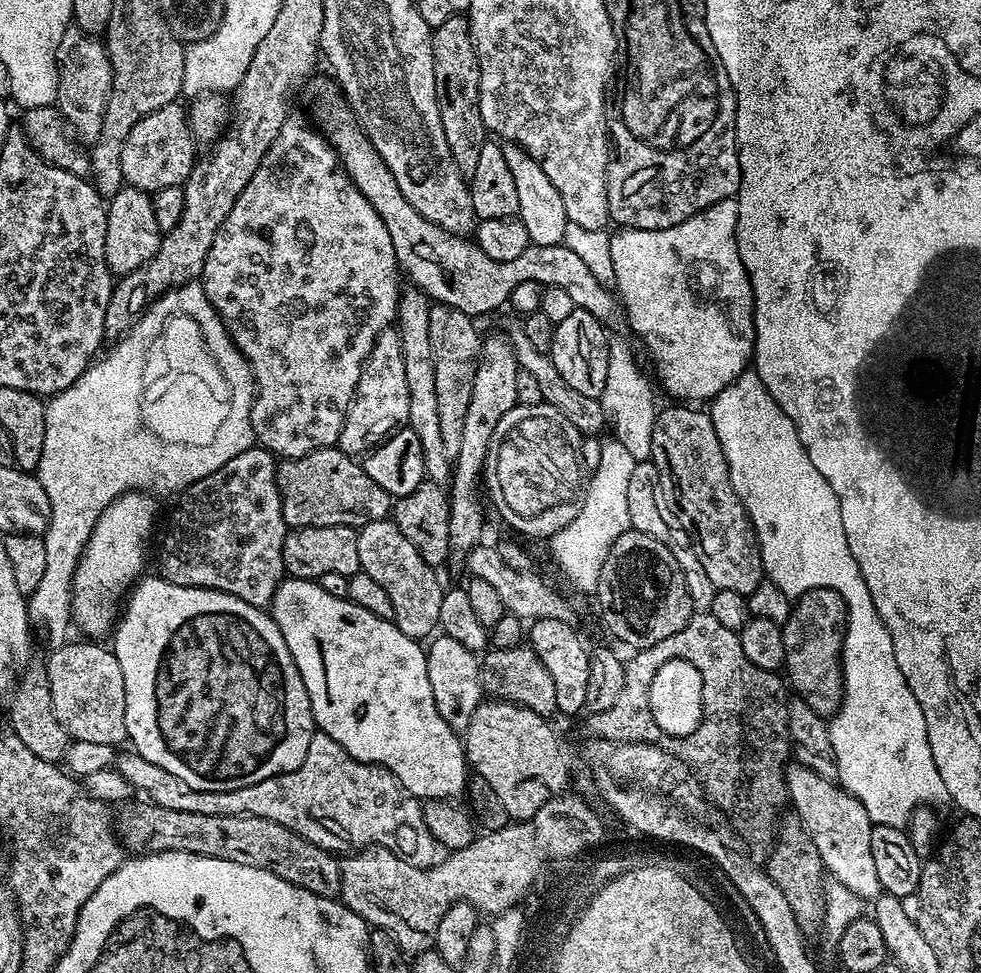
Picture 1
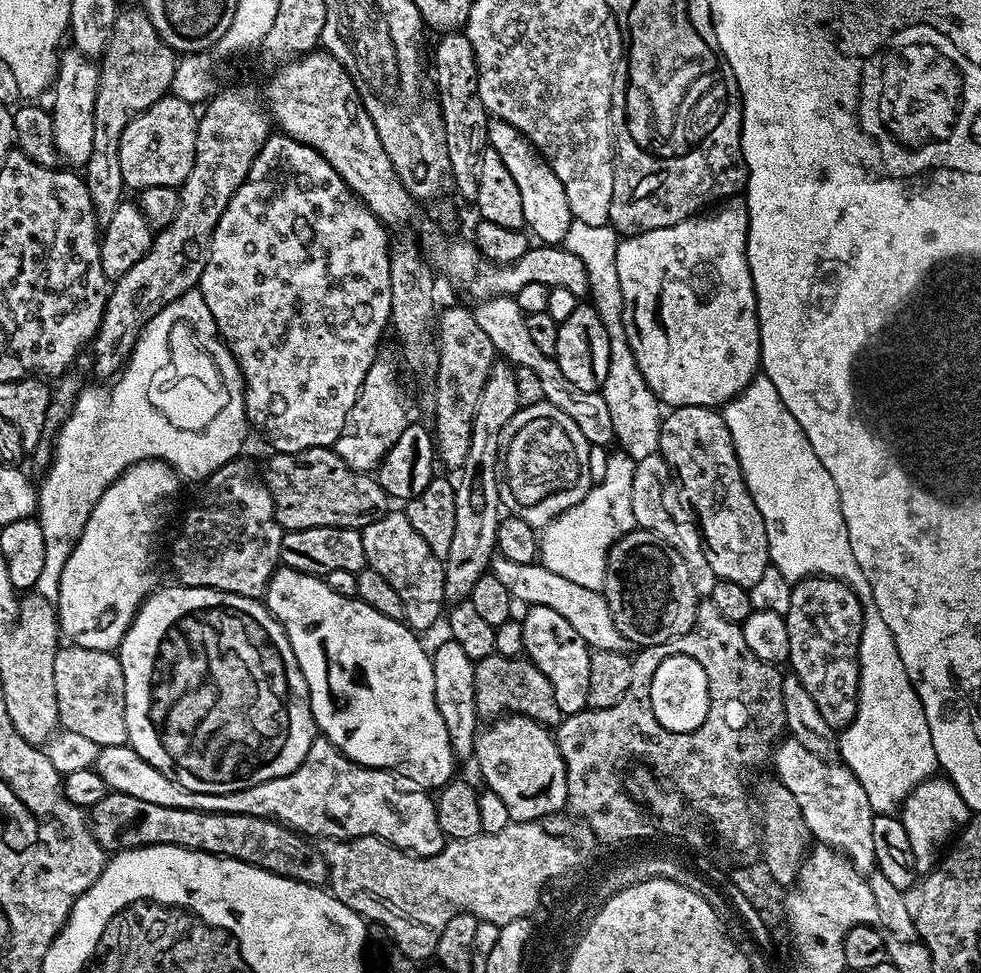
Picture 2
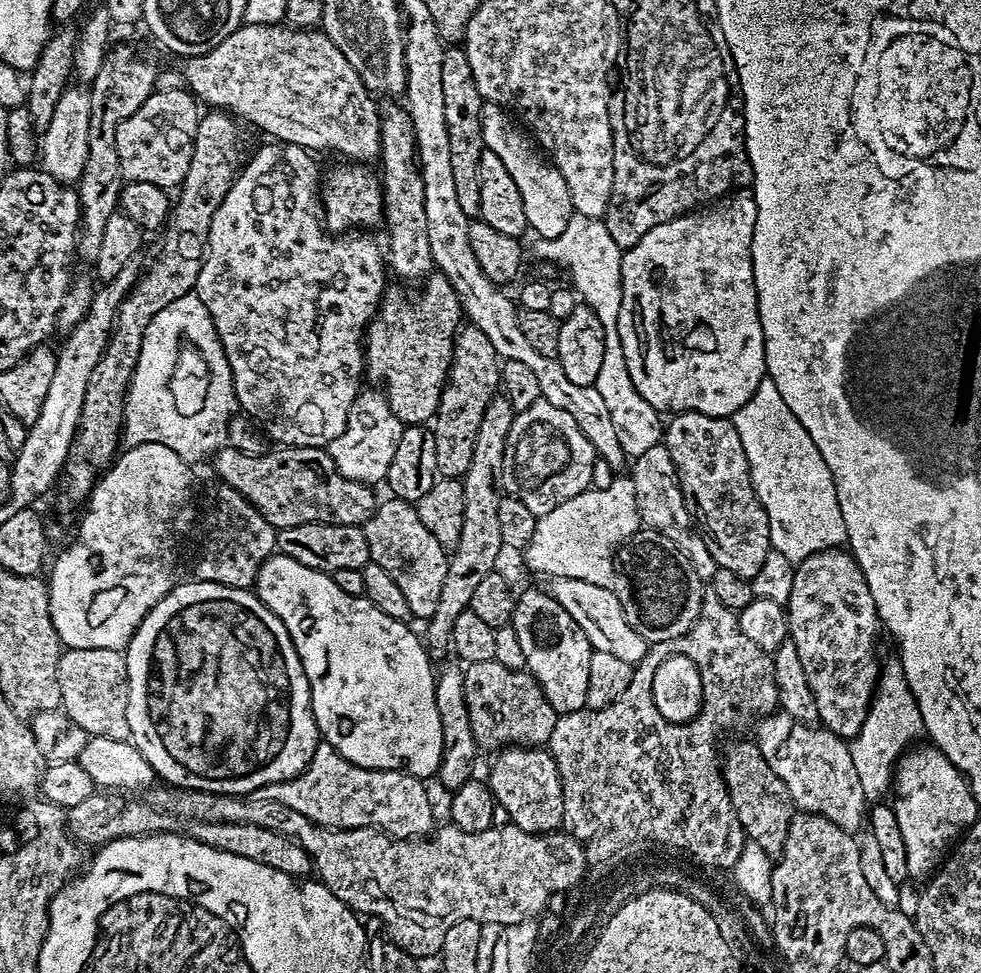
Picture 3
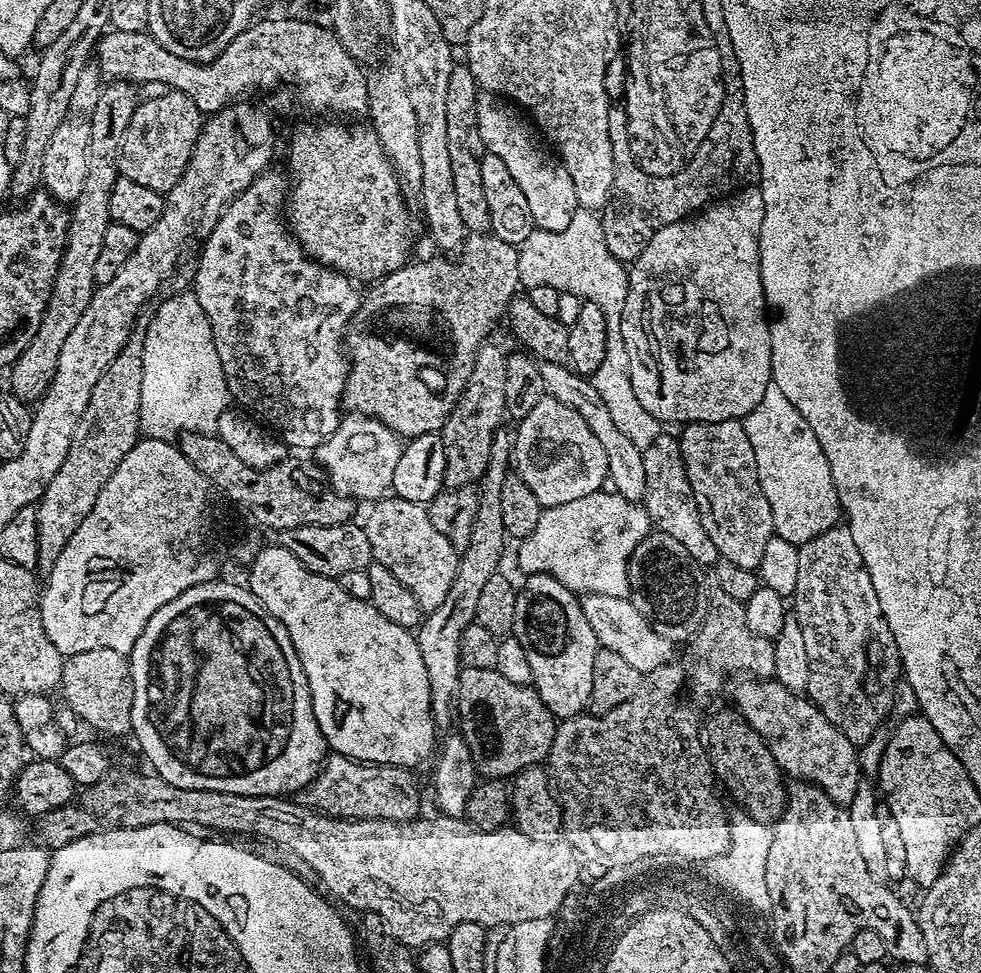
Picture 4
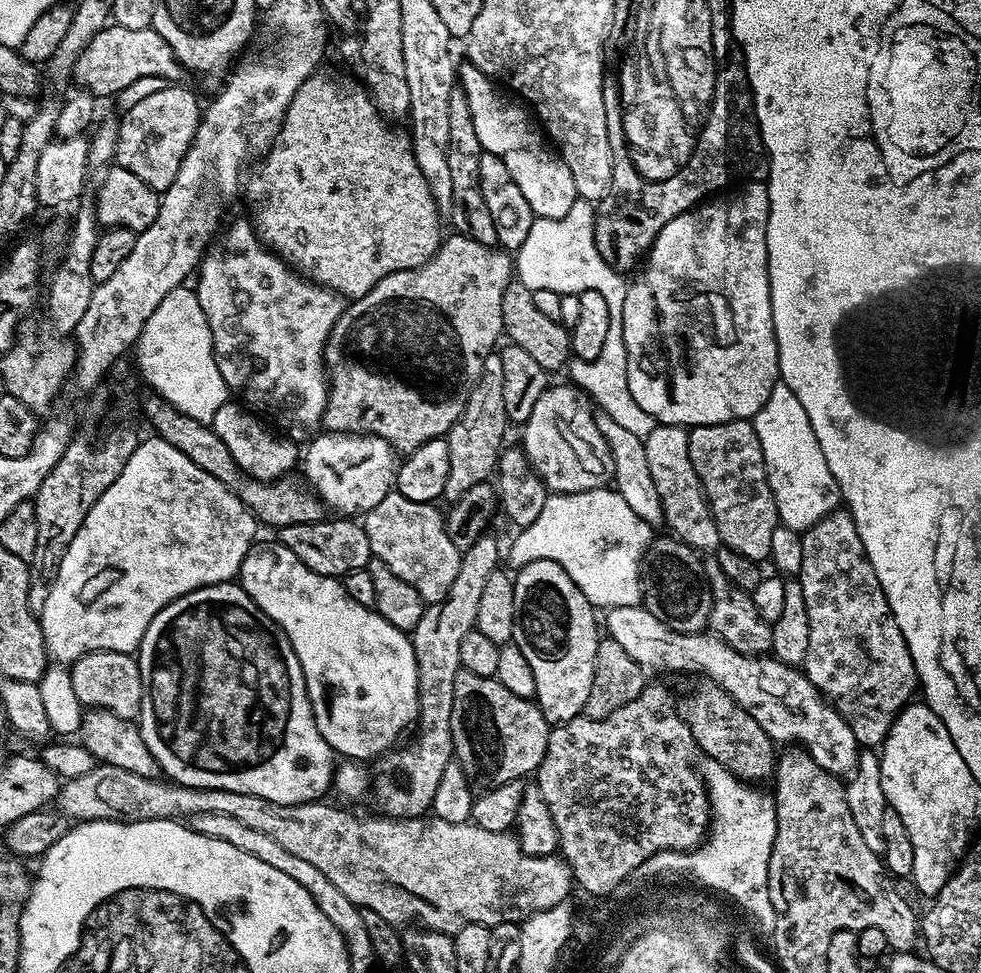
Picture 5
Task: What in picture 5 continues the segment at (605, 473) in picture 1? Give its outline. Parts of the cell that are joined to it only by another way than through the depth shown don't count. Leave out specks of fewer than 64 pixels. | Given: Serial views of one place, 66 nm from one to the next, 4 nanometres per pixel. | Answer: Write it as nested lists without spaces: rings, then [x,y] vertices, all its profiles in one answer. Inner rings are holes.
[[[611,487],[595,488],[585,492],[558,492],[549,495],[546,506],[542,506],[542,514],[530,522],[530,526],[519,529],[515,533],[512,545],[507,545],[506,560],[513,564],[513,569],[519,570],[535,560],[549,560],[562,566],[566,574],[586,594],[593,608],[607,610],[618,606],[634,606],[640,604],[640,566],[644,559],[644,552],[654,539],[653,525],[646,523],[634,510],[622,494]]]

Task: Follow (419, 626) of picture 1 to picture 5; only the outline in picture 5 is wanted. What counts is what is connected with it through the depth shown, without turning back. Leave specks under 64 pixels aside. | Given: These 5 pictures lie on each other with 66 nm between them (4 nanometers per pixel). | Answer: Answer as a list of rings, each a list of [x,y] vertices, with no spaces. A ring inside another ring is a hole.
[[[393,490],[386,498],[382,498],[382,502],[378,502],[378,506],[362,516],[373,557],[386,562],[386,566],[390,566],[390,570],[394,570],[402,582],[410,582],[425,605],[437,604],[446,598],[450,586],[454,586],[462,555],[461,549],[450,542],[444,516],[436,507],[435,503],[410,502],[410,498]]]

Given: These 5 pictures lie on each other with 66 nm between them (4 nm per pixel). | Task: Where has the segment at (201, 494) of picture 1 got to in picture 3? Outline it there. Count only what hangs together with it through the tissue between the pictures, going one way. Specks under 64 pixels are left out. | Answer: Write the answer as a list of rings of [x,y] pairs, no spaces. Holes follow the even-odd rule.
[[[223,486],[217,489],[216,509],[213,510],[212,517],[208,520],[208,529],[204,532],[204,545],[201,546],[200,557],[196,560],[195,579],[225,584],[231,588],[251,589],[258,578],[258,570],[262,570],[264,563],[277,551],[277,529],[273,528],[270,522],[266,522],[260,511],[236,490]]]

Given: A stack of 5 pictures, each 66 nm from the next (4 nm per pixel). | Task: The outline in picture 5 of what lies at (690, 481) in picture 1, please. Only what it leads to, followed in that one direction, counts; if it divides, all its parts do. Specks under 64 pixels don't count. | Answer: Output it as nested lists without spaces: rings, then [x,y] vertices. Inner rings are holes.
[[[731,420],[721,424],[703,424],[689,431],[688,441],[690,462],[694,462],[694,474],[698,474],[704,497],[708,499],[712,517],[718,526],[721,545],[751,560],[767,561],[770,557],[770,537],[778,526],[778,517],[774,494],[766,478],[766,466],[755,423],[752,420]]]

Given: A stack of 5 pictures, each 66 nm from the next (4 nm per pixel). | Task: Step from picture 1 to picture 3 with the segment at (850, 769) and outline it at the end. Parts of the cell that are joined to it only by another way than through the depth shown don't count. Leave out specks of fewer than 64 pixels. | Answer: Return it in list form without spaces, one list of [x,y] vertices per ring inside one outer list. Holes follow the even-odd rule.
[[[764,379],[750,402],[730,419],[738,430],[738,438],[742,438],[752,485],[770,522],[772,548],[793,562],[828,548],[840,548],[847,541],[848,527],[842,518],[830,466],[826,466],[826,458],[814,446],[814,438],[806,434],[806,426],[794,418],[782,394],[778,394],[778,386]],[[892,658],[889,664],[885,663],[883,665],[876,695],[873,697],[872,706],[869,709],[868,718],[862,726],[862,730],[856,736],[851,737],[850,740],[852,757],[854,758],[854,770],[858,770],[858,778],[862,781],[865,801],[880,802],[887,797],[884,796],[887,792],[889,795],[890,789],[894,784],[894,769],[900,757],[904,755],[909,745],[916,742],[911,742],[911,740],[916,740],[919,736],[923,737],[924,735],[925,730],[924,723],[922,722],[922,714],[918,710],[918,702],[914,698],[910,686],[904,680],[904,668],[900,665],[899,659]]]

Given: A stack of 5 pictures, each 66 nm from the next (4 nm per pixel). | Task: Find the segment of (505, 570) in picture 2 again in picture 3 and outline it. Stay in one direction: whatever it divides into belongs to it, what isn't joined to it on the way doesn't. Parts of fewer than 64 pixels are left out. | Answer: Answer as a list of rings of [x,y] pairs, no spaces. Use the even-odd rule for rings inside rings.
[[[553,576],[547,581],[546,591],[562,606],[562,610],[566,610],[566,614],[570,614],[570,618],[574,618],[574,622],[578,622],[578,626],[582,626],[582,634],[586,634],[595,651],[615,654],[617,658],[622,658],[622,662],[633,666],[647,654],[648,641],[628,624],[620,597],[612,588],[594,586],[594,582],[582,582],[582,578]]]

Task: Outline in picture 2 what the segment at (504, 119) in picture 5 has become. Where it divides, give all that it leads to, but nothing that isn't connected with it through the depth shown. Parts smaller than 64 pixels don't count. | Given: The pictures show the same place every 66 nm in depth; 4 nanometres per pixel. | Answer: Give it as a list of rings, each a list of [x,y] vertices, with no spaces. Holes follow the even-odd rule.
[[[489,119],[488,142],[498,158],[502,158],[506,170],[510,170],[510,175],[518,185],[518,194],[522,194],[522,214],[527,231],[535,239],[537,236],[540,244],[563,245],[573,218],[570,202],[566,202],[566,190],[562,190],[562,182],[558,182],[558,174],[554,174],[547,160],[536,151],[529,140],[506,122]]]

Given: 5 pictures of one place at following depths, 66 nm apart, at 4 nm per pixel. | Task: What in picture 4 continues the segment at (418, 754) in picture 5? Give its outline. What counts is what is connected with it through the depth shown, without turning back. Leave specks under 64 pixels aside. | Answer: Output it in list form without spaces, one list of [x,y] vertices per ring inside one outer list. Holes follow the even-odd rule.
[[[506,431],[497,432],[492,449],[490,450],[490,460],[486,466],[483,476],[478,481],[478,497],[479,502],[476,510],[476,517],[472,519],[472,529],[470,530],[470,542],[460,552],[460,561],[456,567],[454,574],[454,582],[450,582],[450,591],[446,594],[442,606],[438,606],[438,610],[427,613],[423,617],[422,623],[415,633],[418,642],[418,654],[422,654],[422,666],[426,666],[426,674],[430,682],[430,702],[432,703],[432,719],[437,725],[444,726],[448,716],[450,720],[450,707],[453,703],[456,687],[458,686],[458,678],[460,677],[461,662],[458,654],[458,641],[462,638],[462,630],[470,623],[473,623],[478,610],[478,597],[482,591],[484,583],[491,576],[497,575],[500,559],[504,556],[504,540],[506,541],[506,533],[502,526],[502,486],[506,482],[506,478],[510,475],[510,461],[512,460],[513,437],[508,436]]]

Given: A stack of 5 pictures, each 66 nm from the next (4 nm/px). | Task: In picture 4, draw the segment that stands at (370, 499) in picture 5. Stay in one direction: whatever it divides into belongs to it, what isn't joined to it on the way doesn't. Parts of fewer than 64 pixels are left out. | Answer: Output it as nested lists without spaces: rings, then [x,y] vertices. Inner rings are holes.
[[[348,414],[341,419],[334,434],[330,434],[330,438],[314,449],[314,459],[328,475],[328,481],[336,491],[351,496],[356,502],[375,502],[391,489],[394,466],[398,466],[400,457],[398,444],[395,444],[397,440],[396,432],[387,428],[381,420]]]

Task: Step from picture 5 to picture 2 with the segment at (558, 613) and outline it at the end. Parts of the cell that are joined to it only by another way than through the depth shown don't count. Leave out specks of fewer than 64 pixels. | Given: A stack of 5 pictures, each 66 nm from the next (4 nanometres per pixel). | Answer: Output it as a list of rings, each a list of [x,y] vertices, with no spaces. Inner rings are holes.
[[[531,605],[522,616],[523,655],[532,661],[546,678],[550,678],[550,686],[554,686],[554,698],[558,701],[558,710],[564,716],[573,716],[589,707],[588,691],[590,690],[590,658],[592,652],[588,643],[558,614],[558,610],[550,610],[550,606]]]

